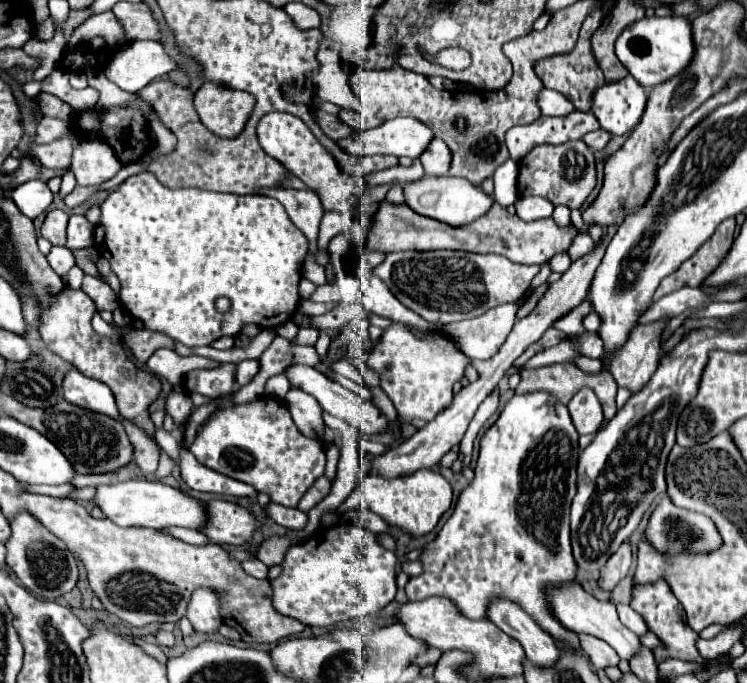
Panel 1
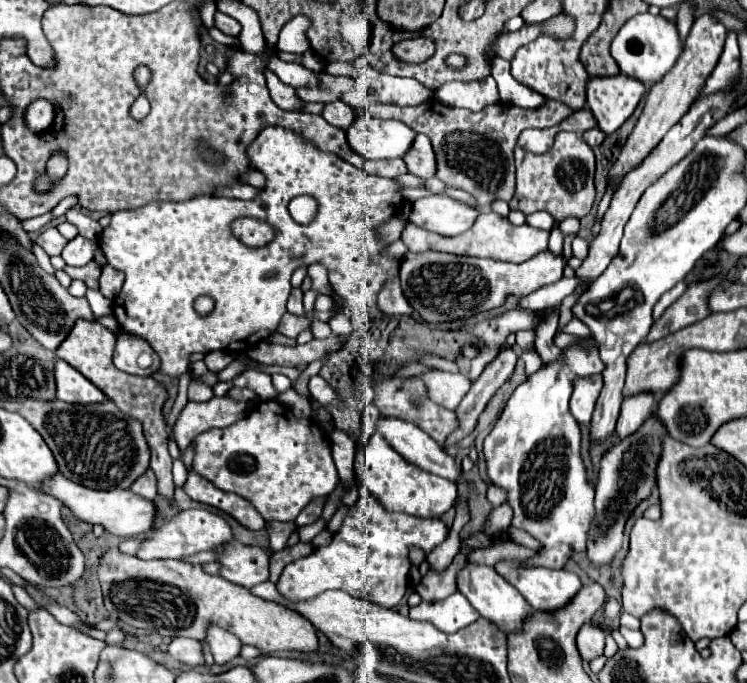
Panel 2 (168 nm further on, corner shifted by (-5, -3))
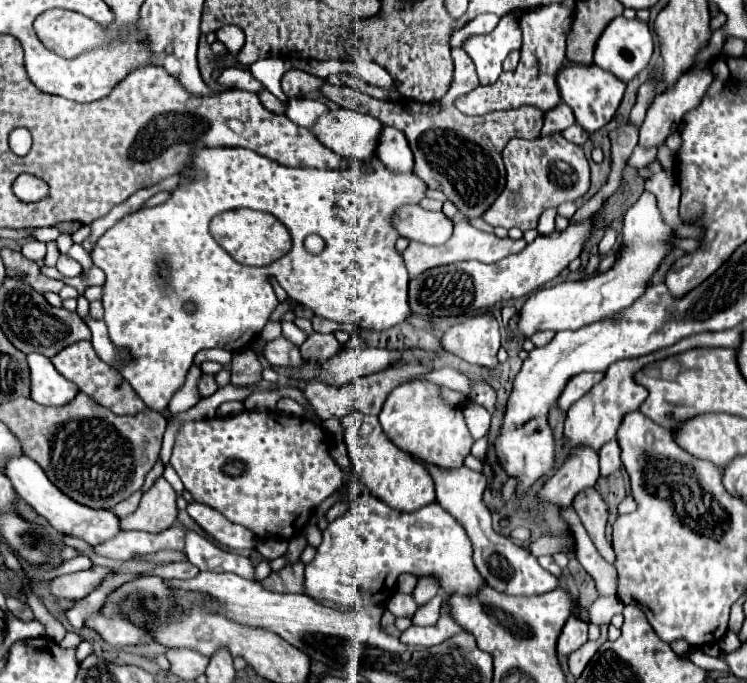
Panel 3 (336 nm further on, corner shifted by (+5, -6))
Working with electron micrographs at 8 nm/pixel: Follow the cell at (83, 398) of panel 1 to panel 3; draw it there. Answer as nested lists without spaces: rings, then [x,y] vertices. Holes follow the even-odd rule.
[[[28,354],[30,368],[30,398],[42,406],[64,406],[76,396],[78,388],[66,380],[50,364],[50,358],[40,354]]]

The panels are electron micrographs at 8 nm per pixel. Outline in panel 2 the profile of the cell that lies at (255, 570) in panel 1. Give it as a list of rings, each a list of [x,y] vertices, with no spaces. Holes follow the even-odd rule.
[[[232,541],[230,545],[222,547],[220,563],[220,575],[236,585],[250,589],[252,585],[264,583],[268,579],[268,555],[260,547]]]

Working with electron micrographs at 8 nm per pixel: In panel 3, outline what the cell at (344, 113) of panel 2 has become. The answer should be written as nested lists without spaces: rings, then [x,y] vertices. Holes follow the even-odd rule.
[[[292,98],[286,108],[286,116],[298,124],[310,128],[320,114],[324,114],[328,108],[320,100],[310,100],[310,98]]]

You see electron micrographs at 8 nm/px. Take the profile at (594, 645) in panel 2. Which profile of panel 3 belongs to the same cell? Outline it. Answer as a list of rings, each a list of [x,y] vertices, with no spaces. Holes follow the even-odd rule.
[[[570,616],[558,636],[556,652],[570,656],[574,650],[578,650],[588,640],[588,624],[580,620],[578,616]]]

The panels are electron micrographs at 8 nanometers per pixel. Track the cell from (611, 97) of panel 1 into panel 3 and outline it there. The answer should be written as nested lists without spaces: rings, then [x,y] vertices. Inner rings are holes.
[[[564,62],[556,76],[556,86],[560,90],[560,98],[564,104],[568,104],[574,112],[576,122],[586,128],[588,132],[596,132],[604,124],[608,124],[624,96],[626,84],[622,80],[616,80],[610,72],[598,68],[596,64],[576,64],[576,62]]]

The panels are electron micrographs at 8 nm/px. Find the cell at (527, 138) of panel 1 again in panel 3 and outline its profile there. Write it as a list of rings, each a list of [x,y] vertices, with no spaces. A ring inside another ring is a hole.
[[[558,104],[556,108],[544,112],[544,126],[542,126],[542,136],[550,136],[556,132],[562,132],[564,128],[572,126],[576,120],[572,116],[572,110],[566,104]]]

